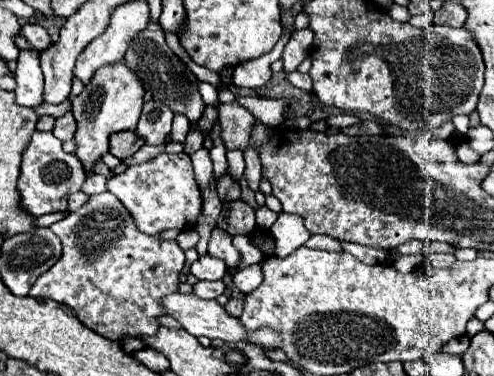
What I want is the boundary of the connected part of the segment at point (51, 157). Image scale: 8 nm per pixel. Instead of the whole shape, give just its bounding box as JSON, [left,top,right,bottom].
[18,131,86,217]

